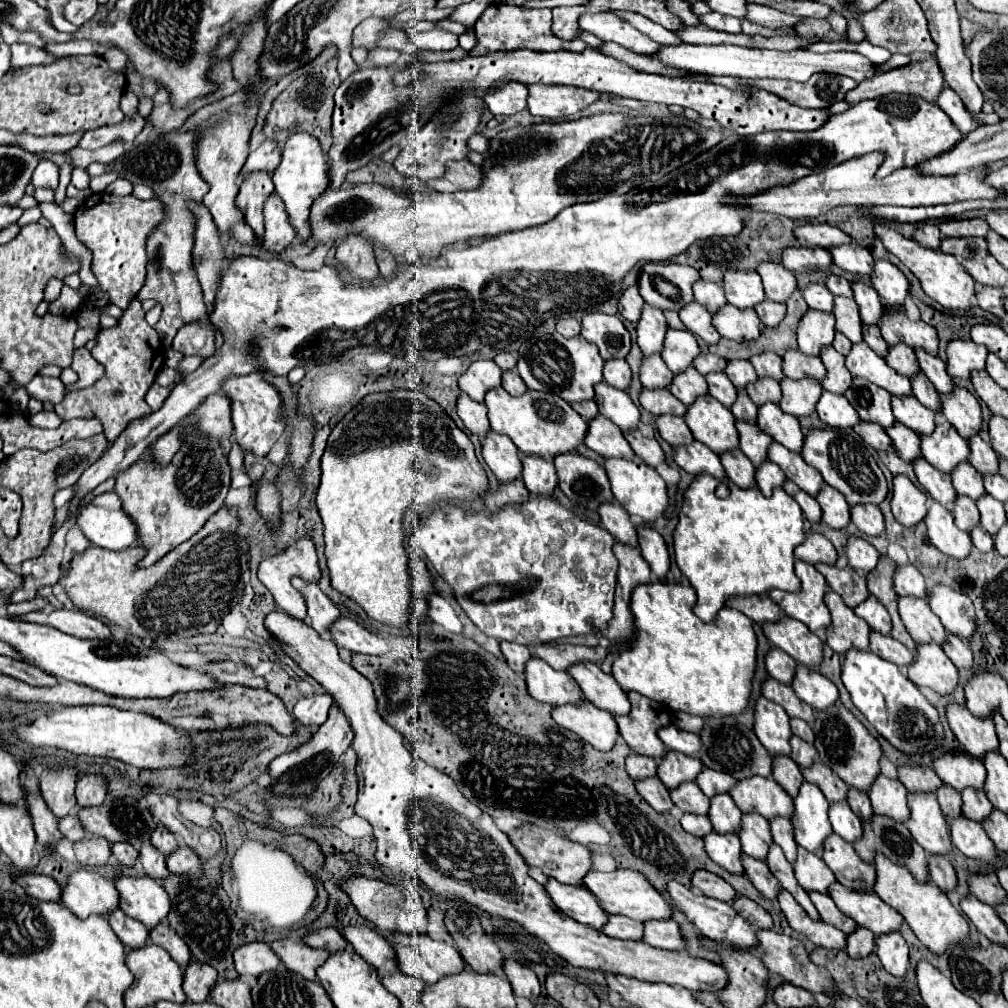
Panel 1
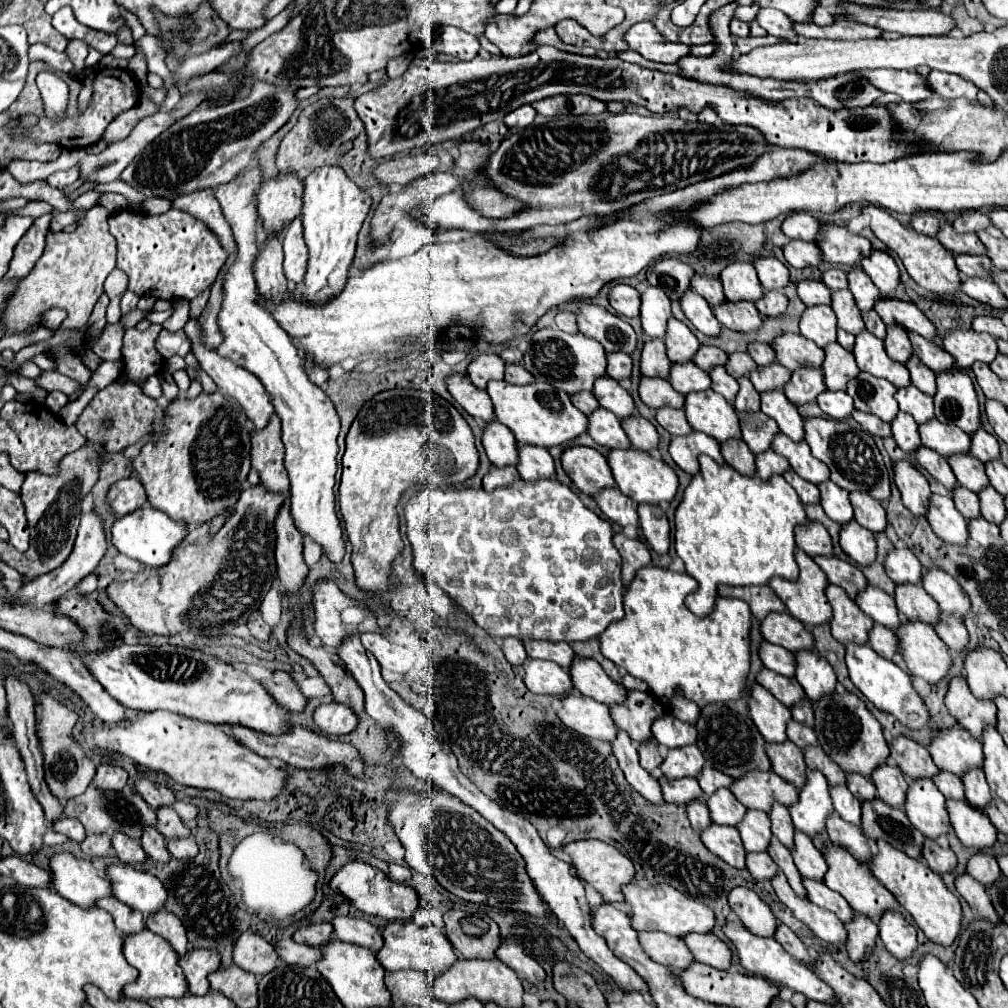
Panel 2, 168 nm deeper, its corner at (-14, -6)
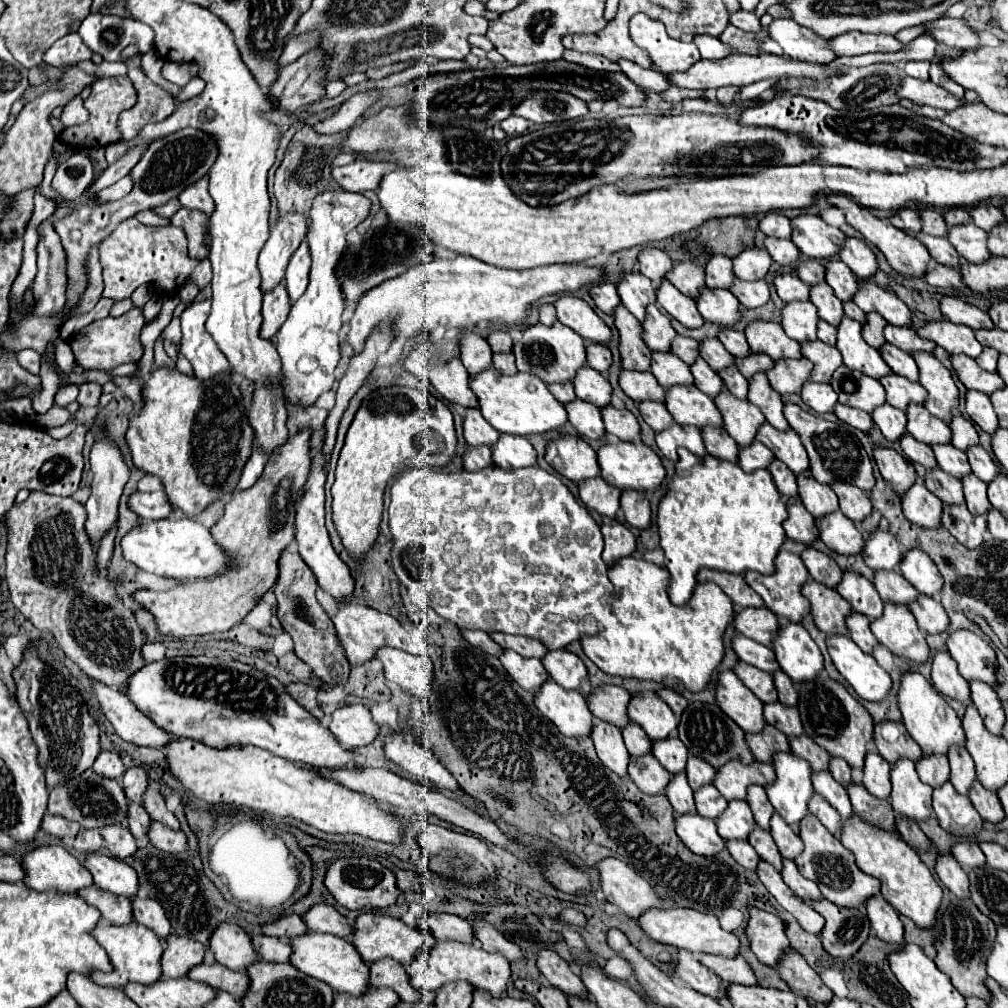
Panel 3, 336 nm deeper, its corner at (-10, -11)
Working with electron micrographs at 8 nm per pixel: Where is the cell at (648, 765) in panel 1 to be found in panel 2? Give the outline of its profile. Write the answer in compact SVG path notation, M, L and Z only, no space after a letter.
M646 743L642 747L638 747L638 753L640 753L640 765L648 771L648 773L656 773L658 767L662 765L662 757L656 749L656 743Z

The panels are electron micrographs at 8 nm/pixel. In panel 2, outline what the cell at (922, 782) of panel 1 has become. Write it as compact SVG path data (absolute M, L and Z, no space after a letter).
M896 737L890 741L890 759L902 769L908 779L934 779L940 769L932 761L928 749L920 747L912 739Z

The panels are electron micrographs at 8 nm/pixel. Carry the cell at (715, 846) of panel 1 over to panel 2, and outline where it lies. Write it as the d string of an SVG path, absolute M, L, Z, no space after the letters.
M716 823L710 825L710 829L702 831L702 841L704 845L718 855L720 859L724 859L728 865L736 867L736 869L744 869L746 867L746 851L740 839L740 833L736 827L720 827Z

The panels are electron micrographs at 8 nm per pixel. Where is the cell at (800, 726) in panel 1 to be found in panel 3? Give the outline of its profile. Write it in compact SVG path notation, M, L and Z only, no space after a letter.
M776 670L772 674L774 678L774 686L778 690L778 700L786 706L796 706L796 688L794 688L794 682L782 672L782 670Z

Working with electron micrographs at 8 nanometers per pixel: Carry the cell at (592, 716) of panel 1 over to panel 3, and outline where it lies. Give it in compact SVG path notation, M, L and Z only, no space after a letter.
M548 680L534 694L534 706L552 720L564 736L588 736L592 732L592 712L578 690L566 690Z

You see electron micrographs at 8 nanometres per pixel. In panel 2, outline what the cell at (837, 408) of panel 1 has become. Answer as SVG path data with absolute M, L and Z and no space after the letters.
M824 391L824 393L818 397L816 403L820 405L820 409L822 409L828 417L838 419L838 421L844 421L844 419L852 417L852 413L856 411L850 395L844 393L844 391L836 391L836 393L834 393L834 391Z

